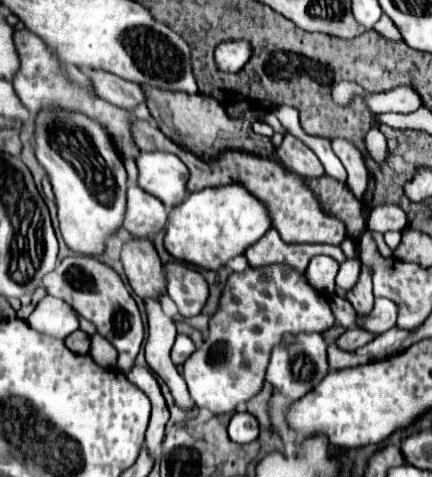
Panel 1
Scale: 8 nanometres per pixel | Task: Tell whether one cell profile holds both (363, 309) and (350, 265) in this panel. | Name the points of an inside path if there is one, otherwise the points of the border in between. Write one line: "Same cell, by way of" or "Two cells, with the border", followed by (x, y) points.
Two cells, with the border (346, 293), (350, 292), (350, 289), (353, 289), (354, 285), (358, 282), (358, 277), (360, 276), (363, 267)

